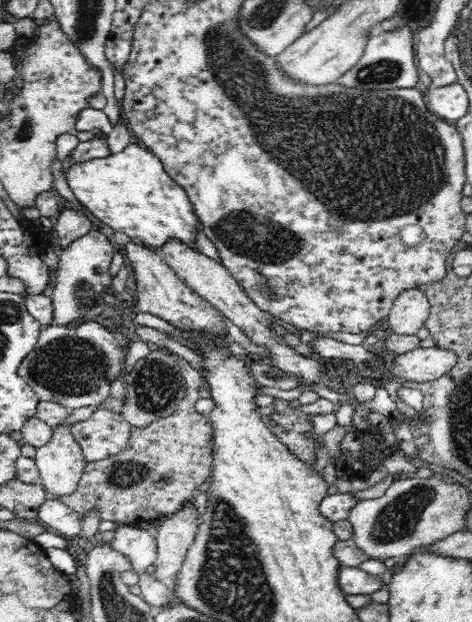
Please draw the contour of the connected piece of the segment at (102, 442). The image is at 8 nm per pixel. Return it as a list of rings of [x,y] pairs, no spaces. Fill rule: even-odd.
[[[96,409],[87,421],[72,422],[71,433],[82,448],[85,461],[102,461],[124,451],[132,435],[132,427],[121,414]]]

